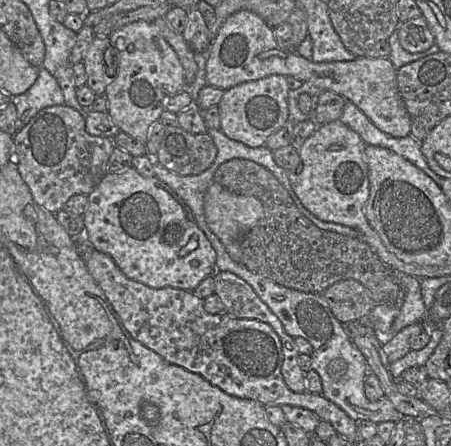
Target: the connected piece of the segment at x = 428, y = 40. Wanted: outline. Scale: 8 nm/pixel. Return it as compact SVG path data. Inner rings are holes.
M423 16L402 22L398 34L402 48L409 53L424 52L435 44L435 37Z

